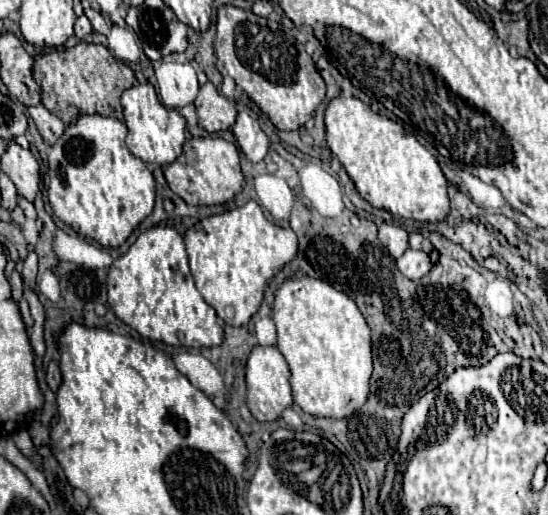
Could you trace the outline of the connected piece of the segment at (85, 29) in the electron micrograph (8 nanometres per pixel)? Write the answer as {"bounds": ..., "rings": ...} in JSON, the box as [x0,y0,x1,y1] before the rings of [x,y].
{"bounds":[74,16,92,40],"rings":[[[80,16],[80,18],[76,20],[76,24],[74,24],[74,30],[76,30],[76,36],[82,40],[84,36],[92,34],[92,24],[90,24],[90,20],[88,20],[86,16]]]}

